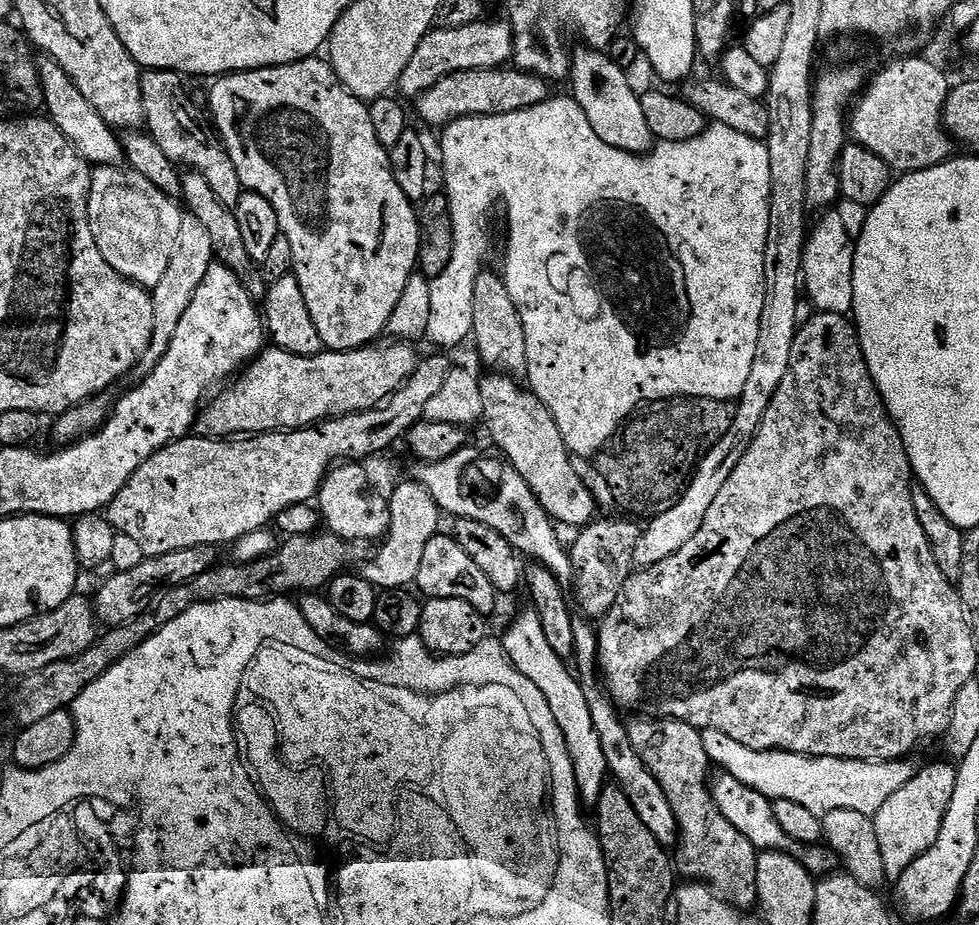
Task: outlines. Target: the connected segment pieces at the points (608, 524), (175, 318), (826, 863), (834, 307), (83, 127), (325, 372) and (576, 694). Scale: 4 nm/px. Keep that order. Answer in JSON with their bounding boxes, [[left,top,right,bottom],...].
[[570,518,641,618],[138,214,216,374],[710,771,838,878],[802,210,854,314],[39,58,124,165],[195,343,422,438],[502,610,610,806]]

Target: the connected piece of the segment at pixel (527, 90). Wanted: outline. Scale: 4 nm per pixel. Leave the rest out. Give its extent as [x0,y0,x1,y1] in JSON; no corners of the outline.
[414,66,550,128]

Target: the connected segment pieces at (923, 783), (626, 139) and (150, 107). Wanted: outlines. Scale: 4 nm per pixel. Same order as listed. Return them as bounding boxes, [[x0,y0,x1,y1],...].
[[873,764,956,882],[570,46,654,154],[141,70,242,209]]

